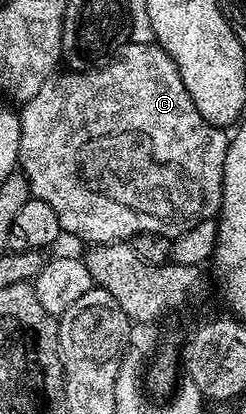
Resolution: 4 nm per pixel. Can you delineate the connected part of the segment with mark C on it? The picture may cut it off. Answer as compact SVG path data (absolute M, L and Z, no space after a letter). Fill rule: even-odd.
M127 43L110 60L96 68L63 72L56 72L45 79L45 83L41 83L41 91L37 91L37 95L33 95L22 106L19 113L18 168L30 184L32 197L49 203L49 207L57 211L59 228L64 234L72 233L91 245L108 245L114 241L130 242L139 233L156 233L174 239L189 231L189 227L197 227L197 223L210 221L216 216L219 202L223 199L223 168L229 137L220 126L209 123L203 118L201 111L193 107L193 99L189 99L189 91L185 91L185 83L181 83L181 75L173 59L169 59L169 55L159 44Z

